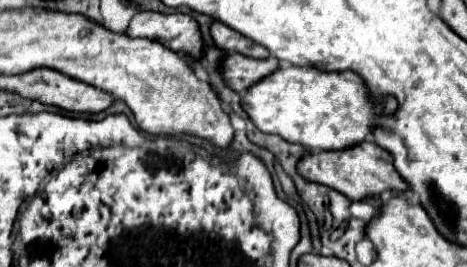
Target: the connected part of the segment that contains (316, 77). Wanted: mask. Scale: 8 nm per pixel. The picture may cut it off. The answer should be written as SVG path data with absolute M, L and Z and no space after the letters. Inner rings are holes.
M282 64L276 72L264 76L256 84L252 84L242 96L242 110L250 116L258 130L264 134L276 134L292 144L300 144L306 150L342 150L352 144L366 140L372 134L372 122L376 106L368 98L368 90L362 78L350 70L344 72L322 72L310 66L290 66Z

